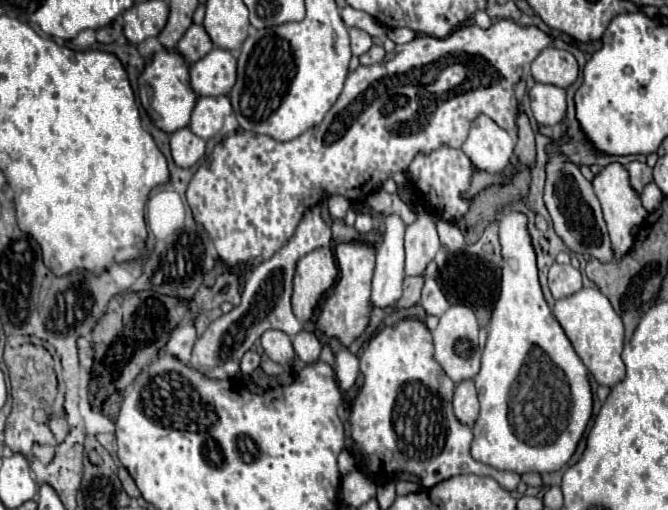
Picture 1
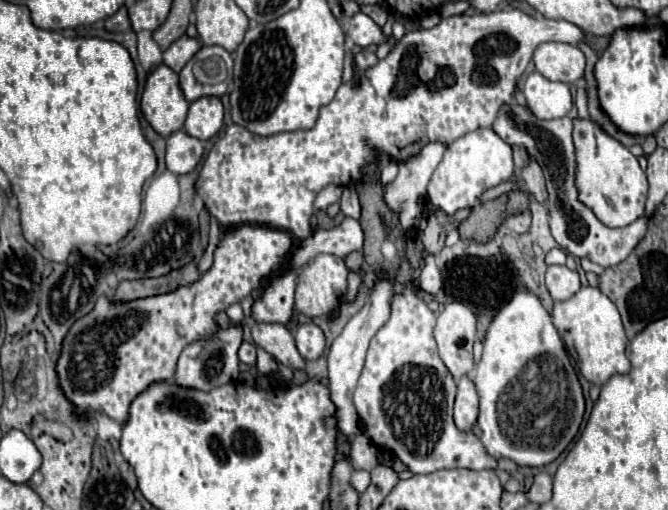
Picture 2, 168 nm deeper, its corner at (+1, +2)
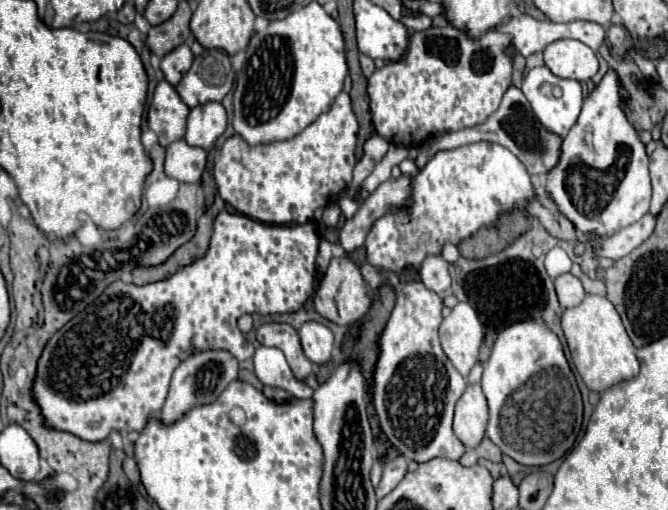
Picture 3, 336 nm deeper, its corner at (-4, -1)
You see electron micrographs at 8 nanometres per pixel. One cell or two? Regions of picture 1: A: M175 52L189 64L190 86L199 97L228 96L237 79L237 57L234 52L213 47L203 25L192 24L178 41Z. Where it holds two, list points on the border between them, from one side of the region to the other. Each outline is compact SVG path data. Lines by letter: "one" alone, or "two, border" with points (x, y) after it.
A: two, border (213, 47), (201, 57), (189, 65)

